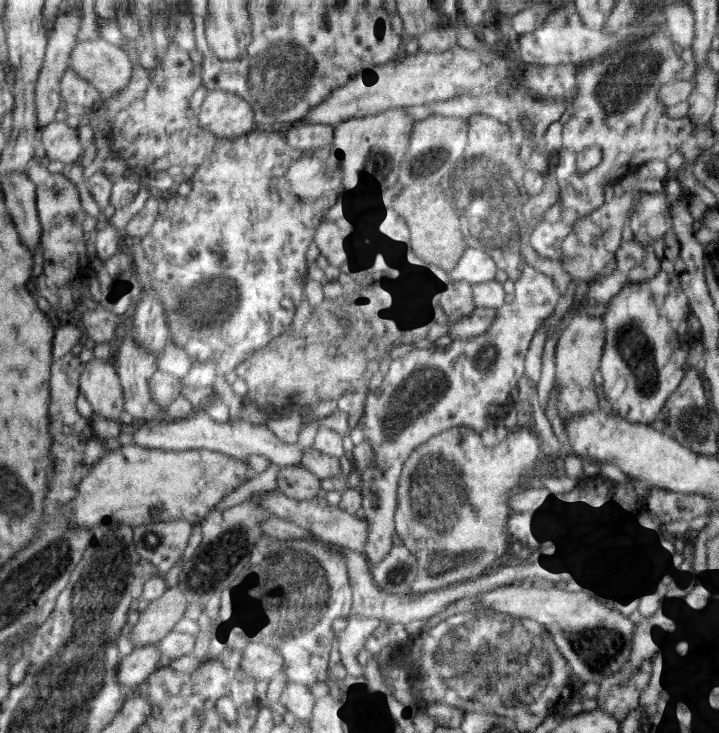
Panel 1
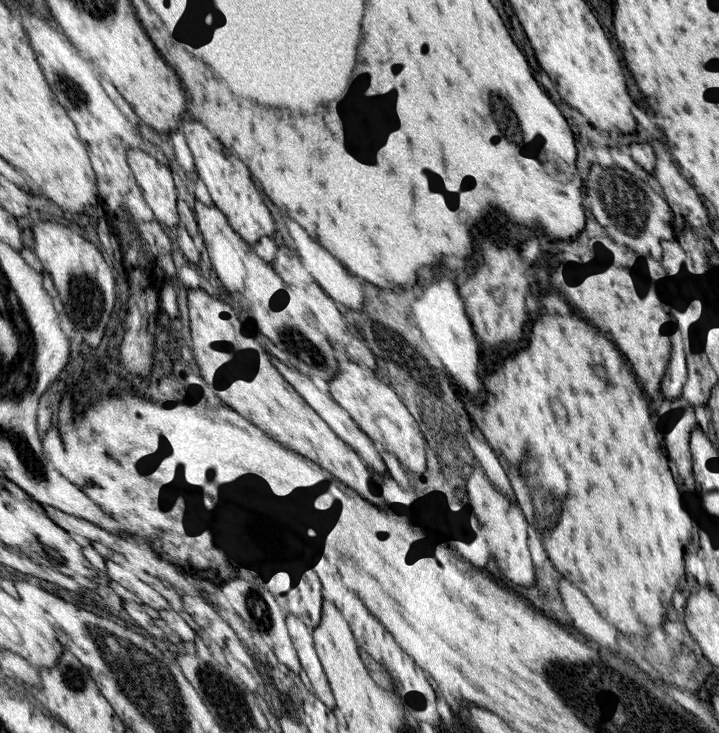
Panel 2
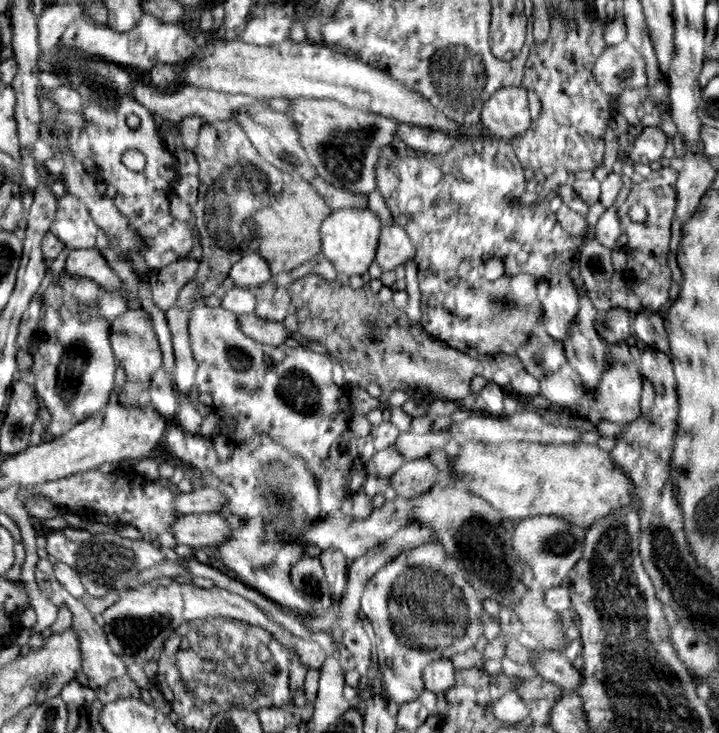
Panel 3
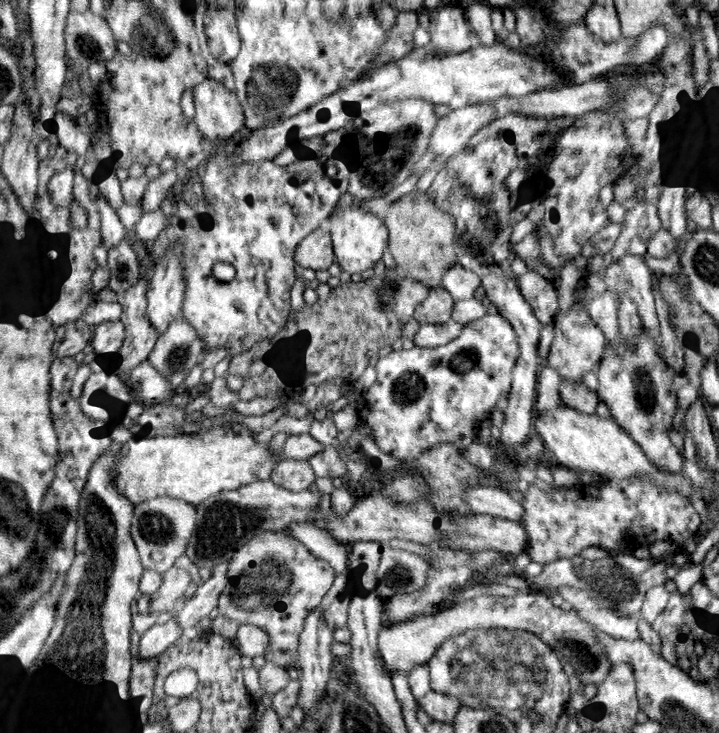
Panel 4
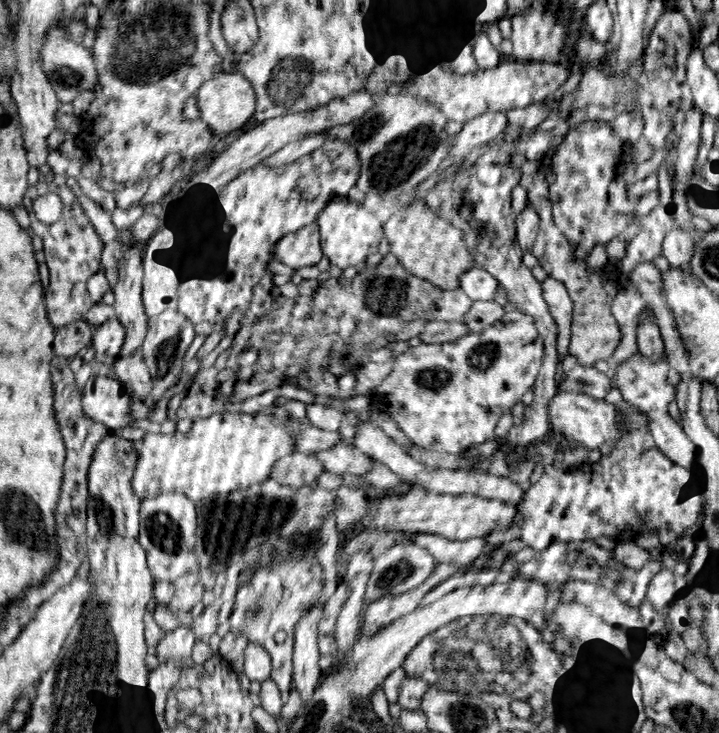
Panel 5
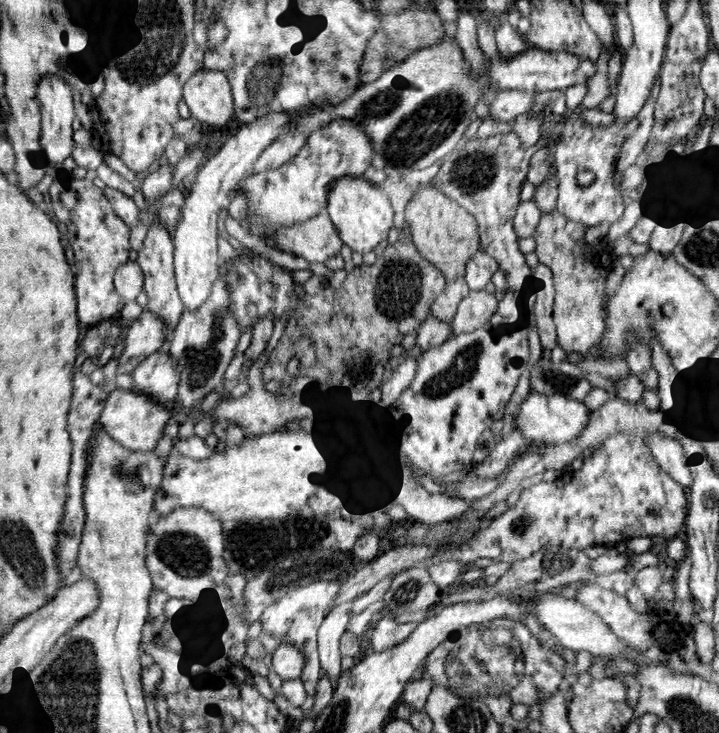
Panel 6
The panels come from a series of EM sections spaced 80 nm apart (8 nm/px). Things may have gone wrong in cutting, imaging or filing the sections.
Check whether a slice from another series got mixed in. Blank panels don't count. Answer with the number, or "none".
2

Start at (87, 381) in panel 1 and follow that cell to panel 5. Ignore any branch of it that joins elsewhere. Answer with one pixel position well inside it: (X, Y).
(104, 401)

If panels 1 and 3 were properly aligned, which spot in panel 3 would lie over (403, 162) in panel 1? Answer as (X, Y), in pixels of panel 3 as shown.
(319, 159)

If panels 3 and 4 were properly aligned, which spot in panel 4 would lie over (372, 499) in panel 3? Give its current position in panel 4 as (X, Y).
(328, 491)

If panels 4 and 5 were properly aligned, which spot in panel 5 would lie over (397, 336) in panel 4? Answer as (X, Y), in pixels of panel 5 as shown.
(405, 331)

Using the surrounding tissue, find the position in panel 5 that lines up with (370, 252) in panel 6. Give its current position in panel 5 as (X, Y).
(351, 264)

